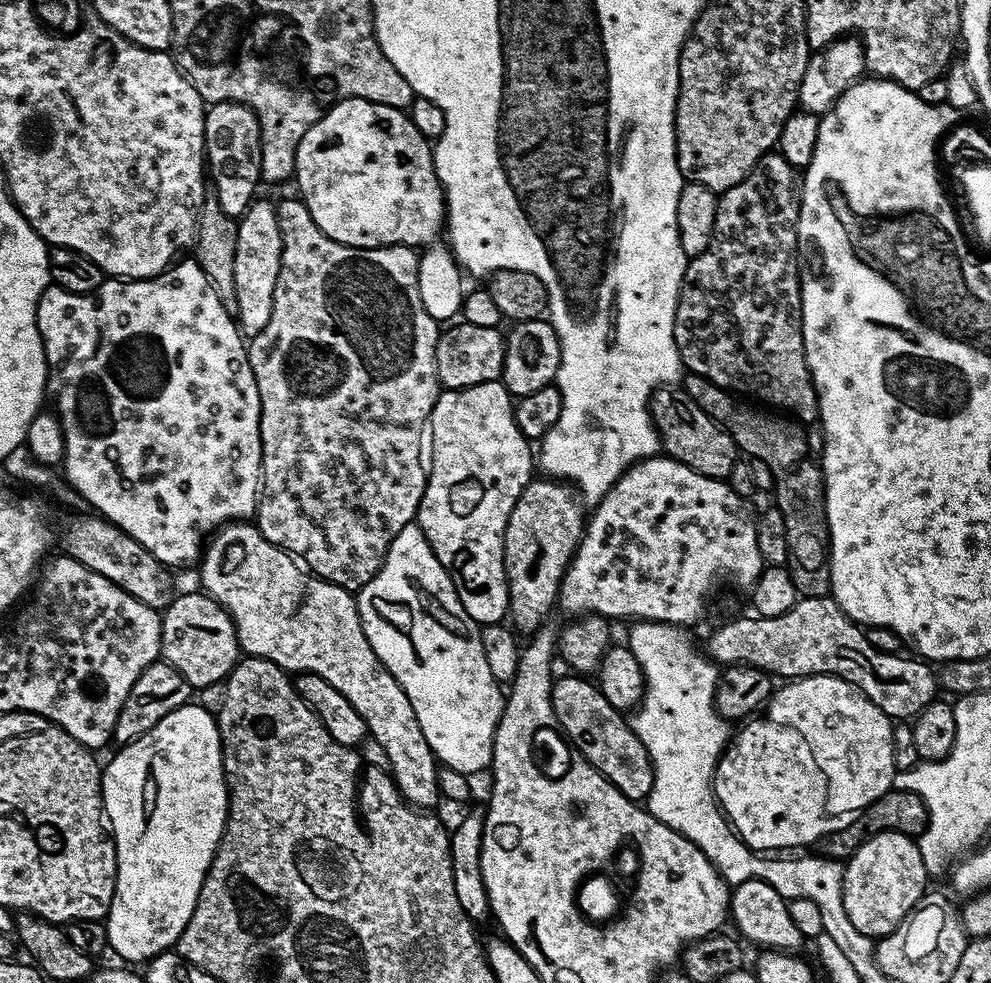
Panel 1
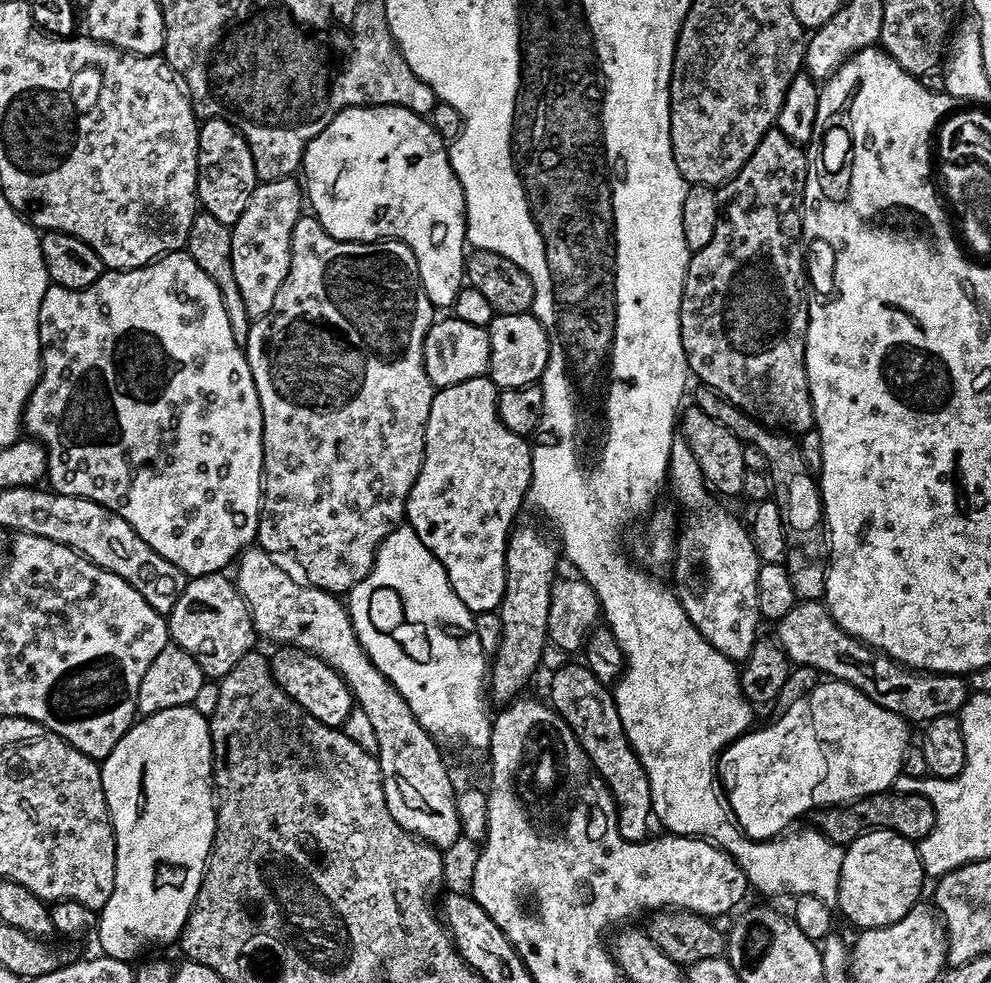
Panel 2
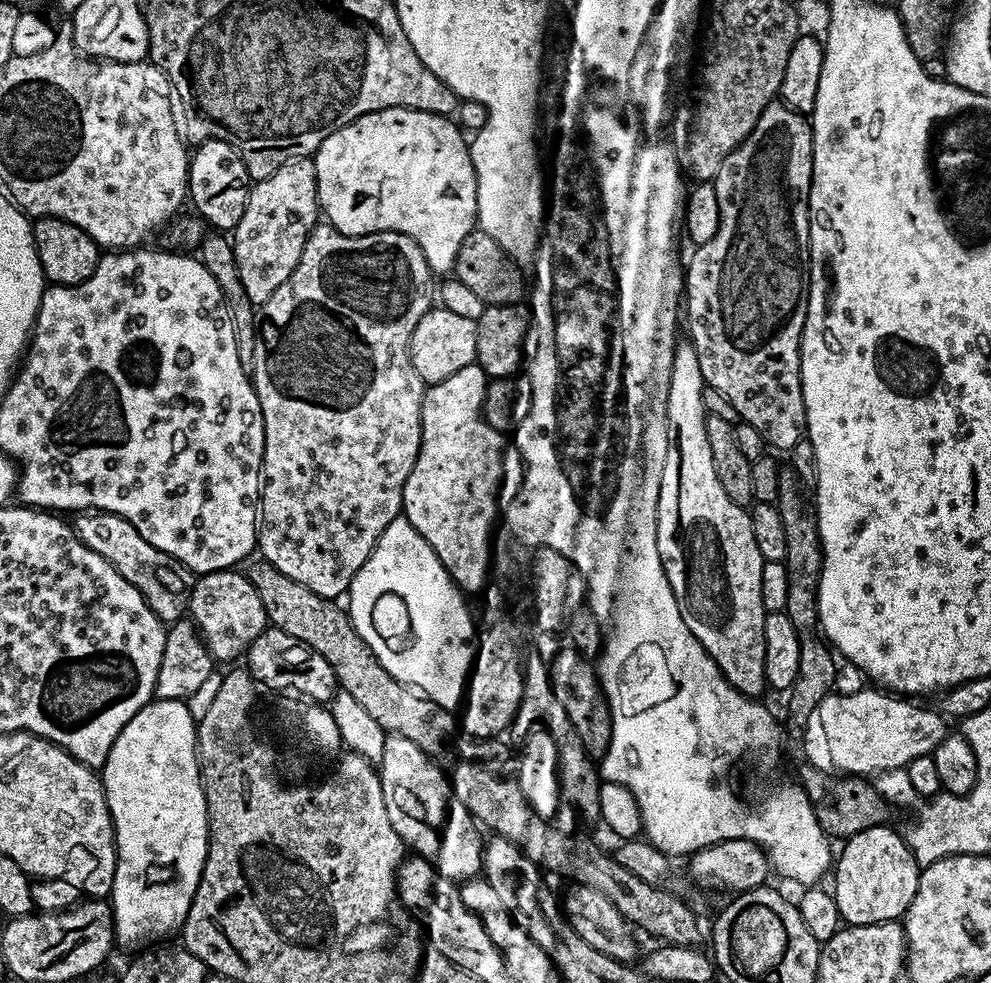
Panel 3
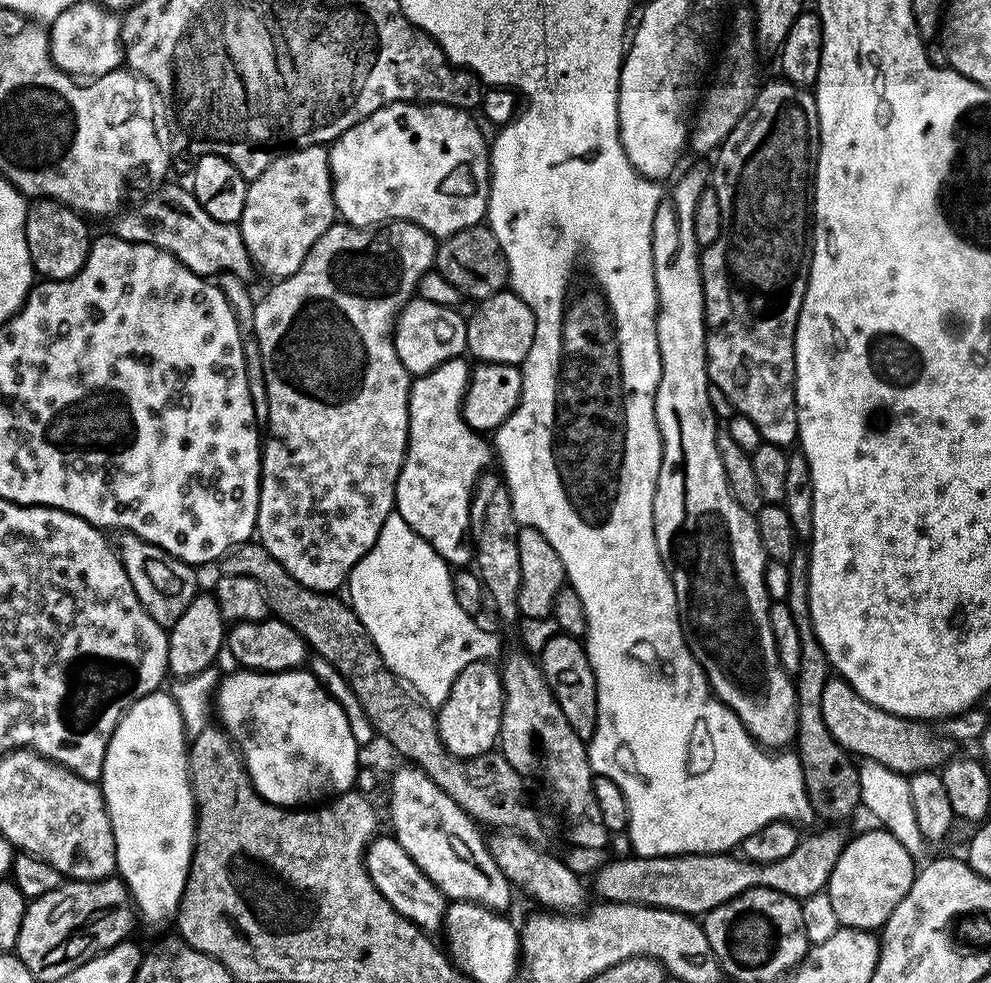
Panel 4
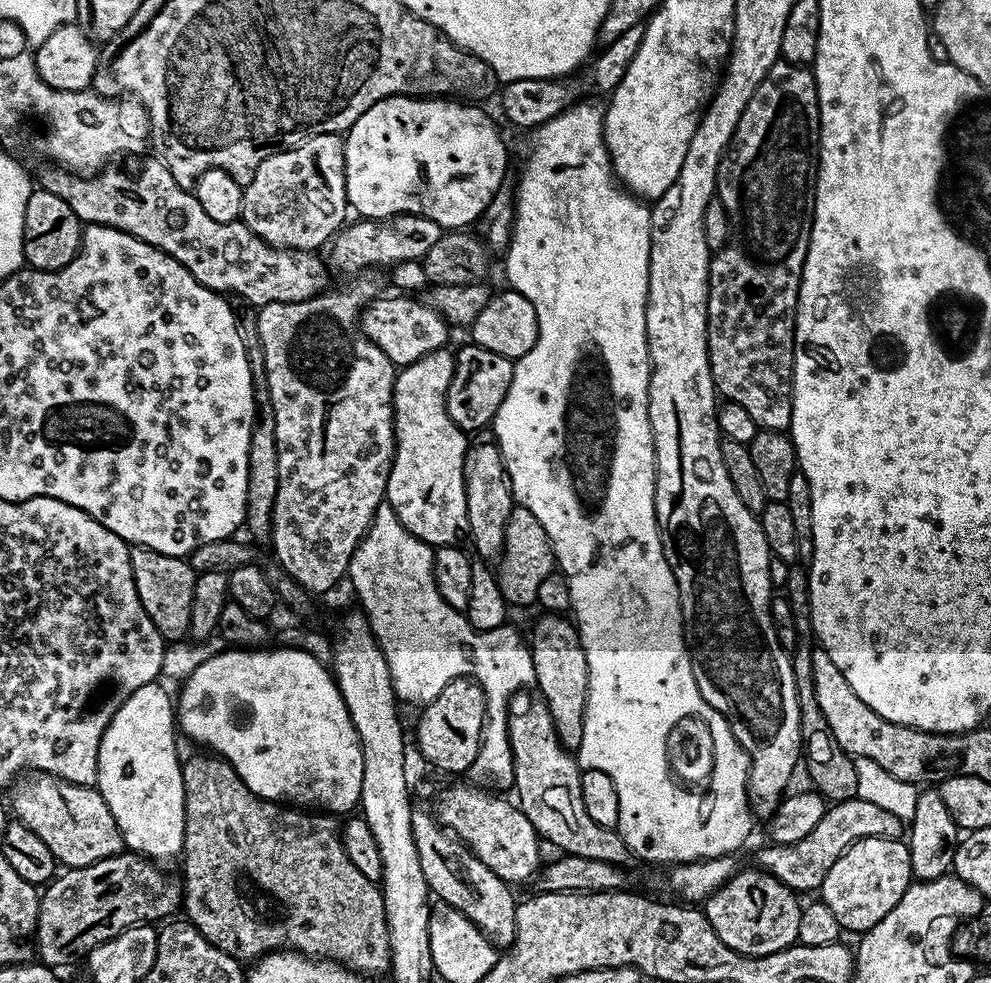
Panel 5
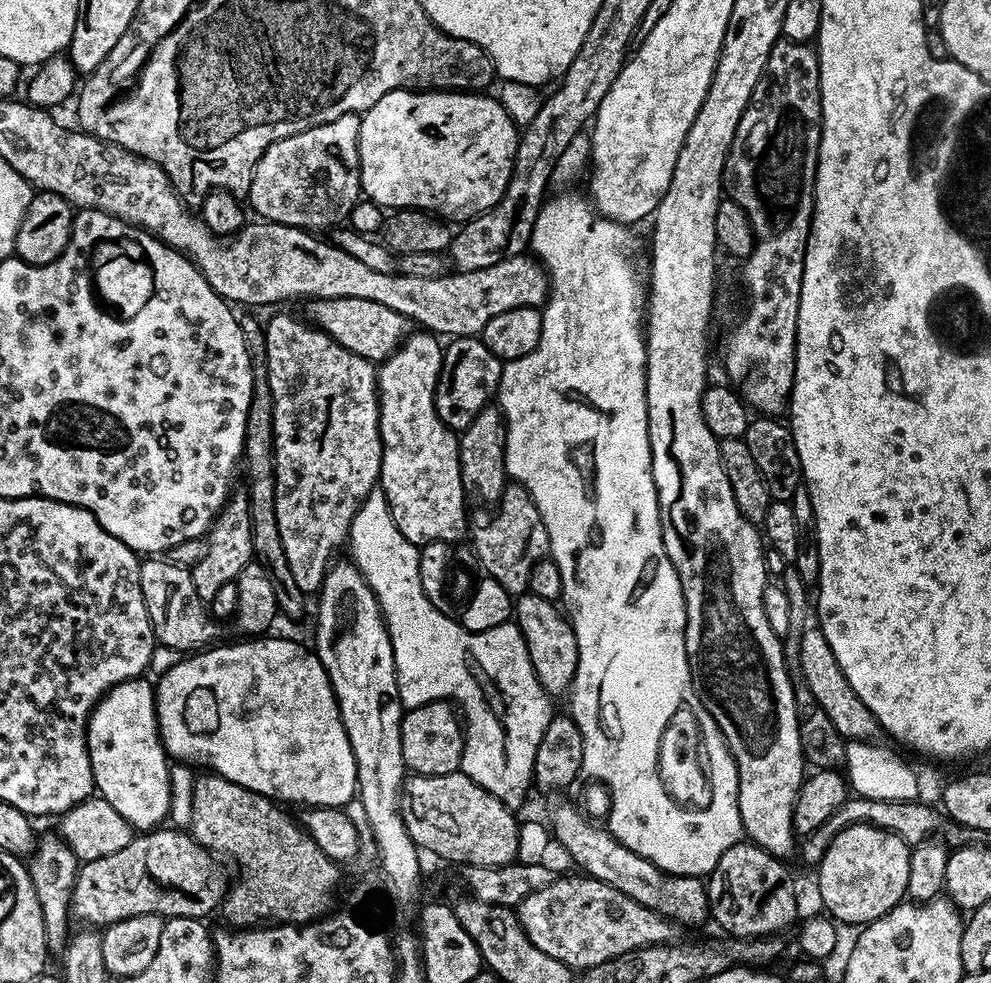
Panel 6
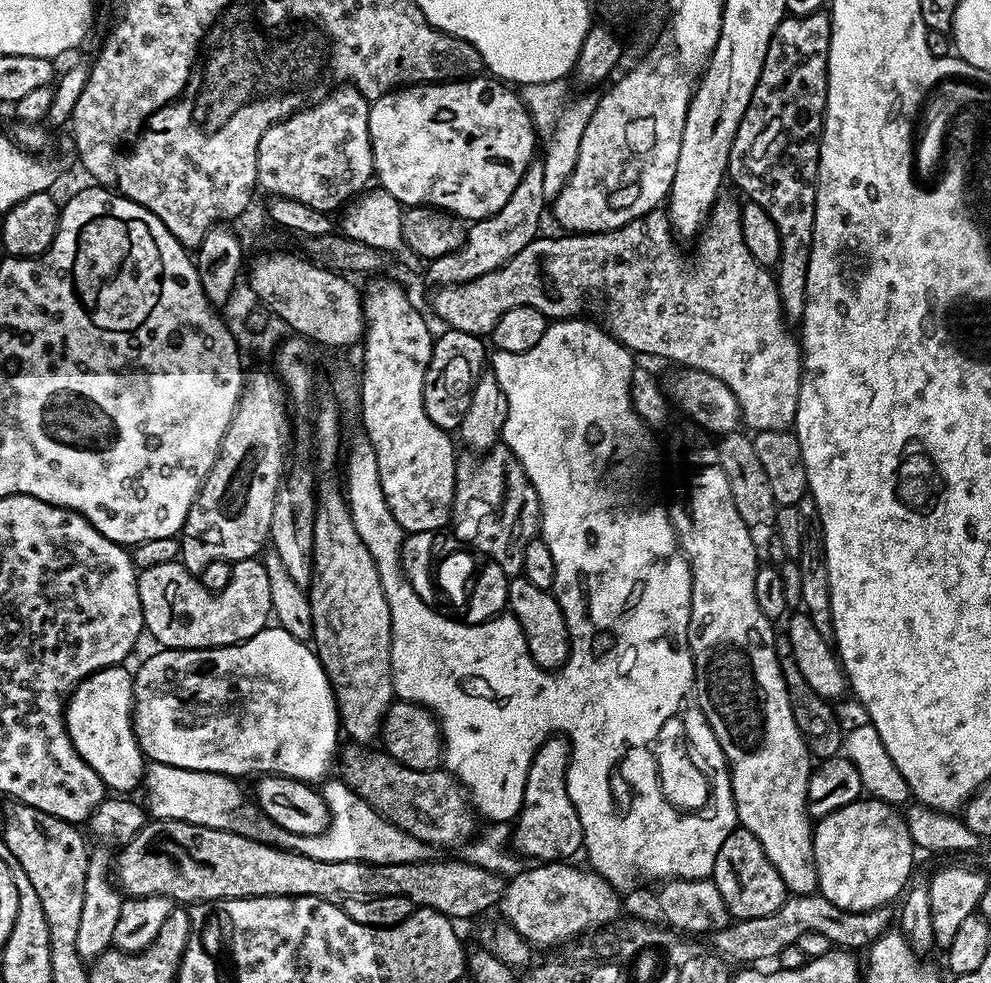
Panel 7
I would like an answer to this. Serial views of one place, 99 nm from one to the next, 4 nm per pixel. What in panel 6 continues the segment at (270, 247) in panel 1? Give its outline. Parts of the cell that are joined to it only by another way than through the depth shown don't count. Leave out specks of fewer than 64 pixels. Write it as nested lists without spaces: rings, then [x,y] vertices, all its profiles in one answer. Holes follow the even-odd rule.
[[[347,112],[342,118],[334,118],[332,122],[316,124],[305,132],[294,134],[290,138],[282,138],[274,142],[262,154],[256,163],[252,175],[252,185],[246,200],[257,212],[261,221],[270,224],[285,224],[305,230],[331,229],[341,222],[347,221],[352,214],[352,207],[361,199],[360,191],[360,155],[358,154],[358,134],[360,133],[360,116]]]

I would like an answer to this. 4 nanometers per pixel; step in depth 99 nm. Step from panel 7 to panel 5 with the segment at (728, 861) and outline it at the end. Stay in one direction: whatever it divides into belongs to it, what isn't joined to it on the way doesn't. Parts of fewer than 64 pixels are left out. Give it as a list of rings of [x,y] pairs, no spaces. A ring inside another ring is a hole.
[[[737,871],[726,883],[704,901],[704,916],[714,926],[714,934],[743,956],[765,956],[786,950],[798,941],[798,918],[802,907],[797,893],[768,872]]]

